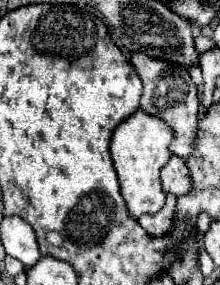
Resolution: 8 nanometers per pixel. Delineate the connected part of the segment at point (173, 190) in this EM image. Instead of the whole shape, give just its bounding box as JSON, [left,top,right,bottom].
[161,155,193,197]

